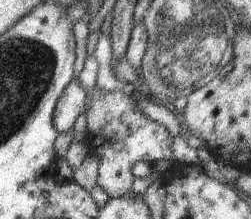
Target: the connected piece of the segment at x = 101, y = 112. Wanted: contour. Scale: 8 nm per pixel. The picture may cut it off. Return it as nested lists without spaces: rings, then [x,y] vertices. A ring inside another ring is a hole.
[[[93,53],[85,59],[79,75],[81,83],[93,95],[89,109],[84,113],[88,128],[87,147],[100,159],[98,186],[109,194],[110,199],[122,198],[129,195],[133,187],[135,176],[132,169],[135,162],[146,161],[153,164],[153,161],[161,159],[175,160],[173,137],[165,125],[145,117],[137,108],[137,103],[131,99],[131,95],[123,95],[121,90],[103,95],[98,88],[99,73],[100,65]]]

